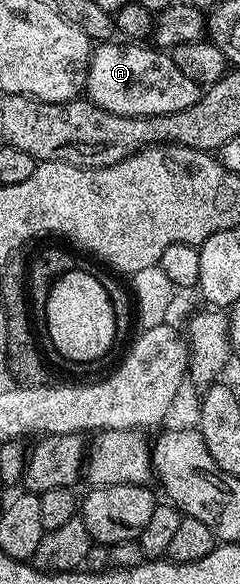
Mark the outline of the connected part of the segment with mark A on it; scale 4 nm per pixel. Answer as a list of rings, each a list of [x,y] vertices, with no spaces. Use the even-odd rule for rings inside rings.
[[[106,40],[93,47],[84,90],[94,105],[119,116],[137,118],[180,112],[196,104],[200,93],[198,83],[176,68],[169,53],[150,44],[123,44],[118,40]]]

